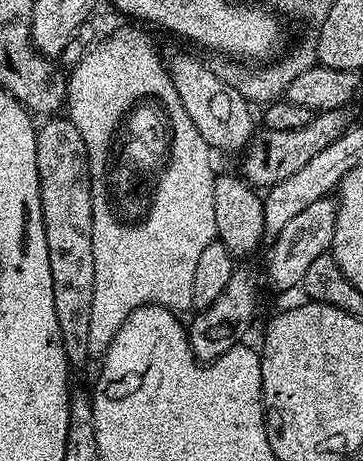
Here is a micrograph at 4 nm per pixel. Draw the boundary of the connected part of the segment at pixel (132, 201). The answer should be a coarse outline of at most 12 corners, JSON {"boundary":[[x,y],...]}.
{"boundary":[[141,30],[67,74],[94,208],[90,355],[192,307],[211,148]]}

